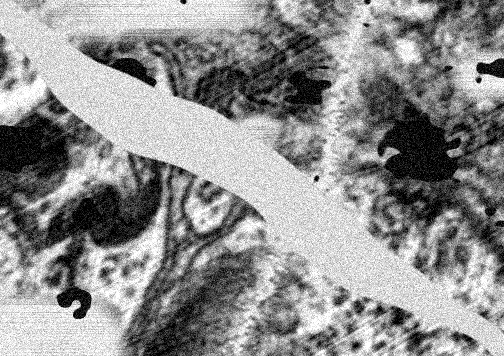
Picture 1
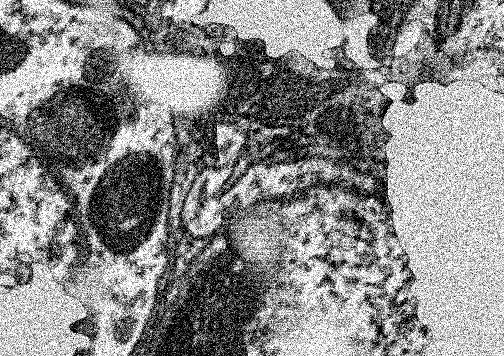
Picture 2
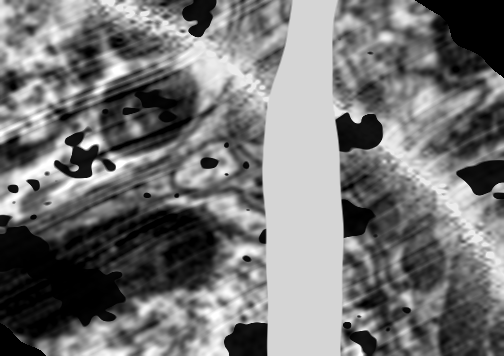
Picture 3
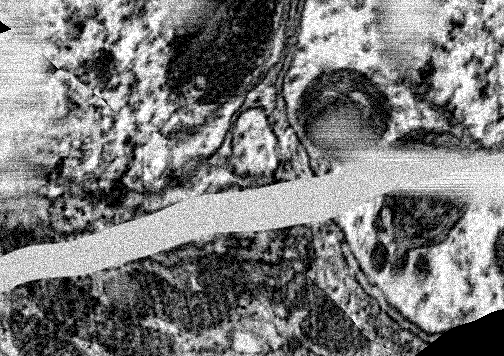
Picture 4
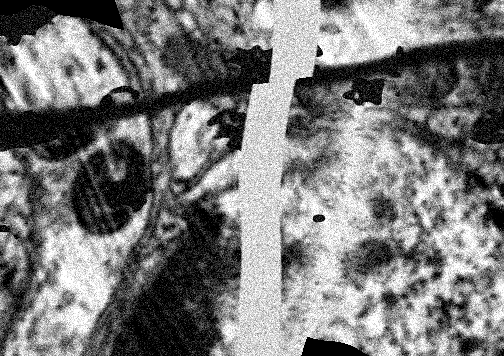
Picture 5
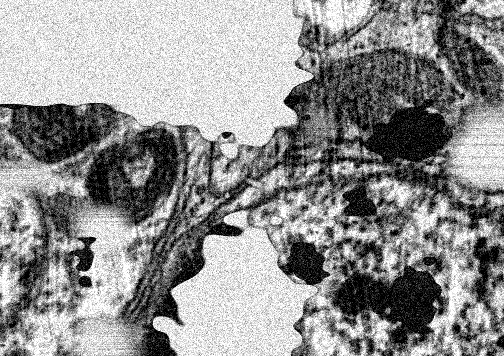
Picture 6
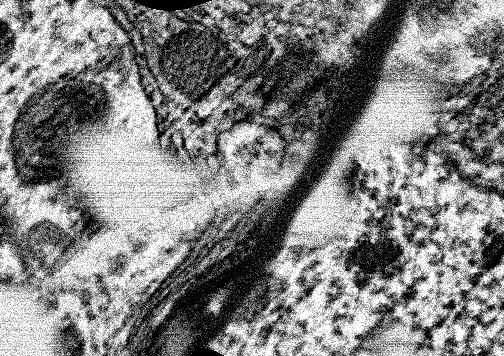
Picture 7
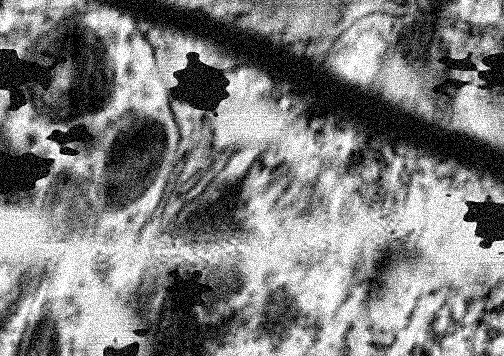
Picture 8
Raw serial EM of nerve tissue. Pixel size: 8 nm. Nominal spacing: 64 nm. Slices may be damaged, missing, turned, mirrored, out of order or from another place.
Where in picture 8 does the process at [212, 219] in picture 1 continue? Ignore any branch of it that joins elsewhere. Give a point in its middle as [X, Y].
[246, 94]

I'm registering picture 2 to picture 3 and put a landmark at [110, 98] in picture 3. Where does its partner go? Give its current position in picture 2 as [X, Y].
[91, 219]

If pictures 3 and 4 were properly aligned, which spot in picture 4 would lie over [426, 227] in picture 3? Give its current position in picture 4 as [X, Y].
[175, 310]

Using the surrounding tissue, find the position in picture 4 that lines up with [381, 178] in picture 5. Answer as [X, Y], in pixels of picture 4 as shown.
[131, 162]

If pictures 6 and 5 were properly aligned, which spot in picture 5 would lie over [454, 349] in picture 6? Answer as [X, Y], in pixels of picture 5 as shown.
[471, 298]

